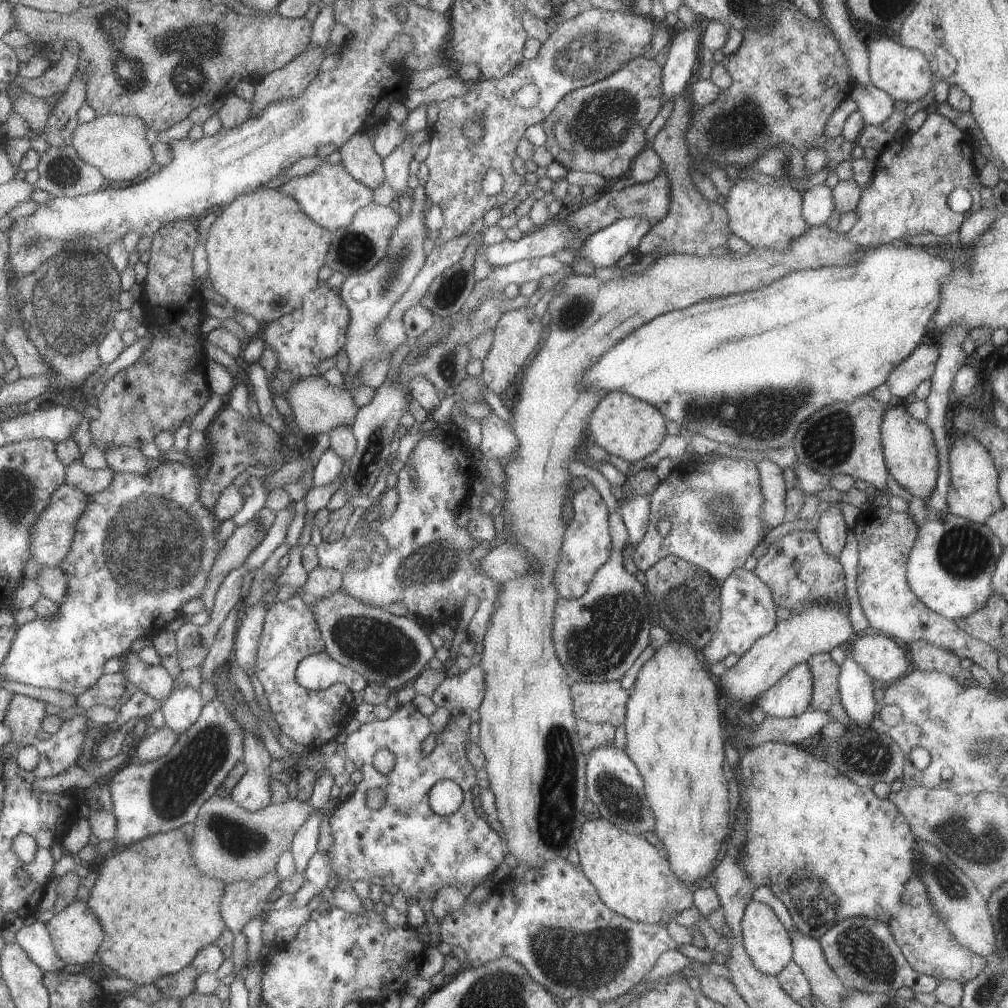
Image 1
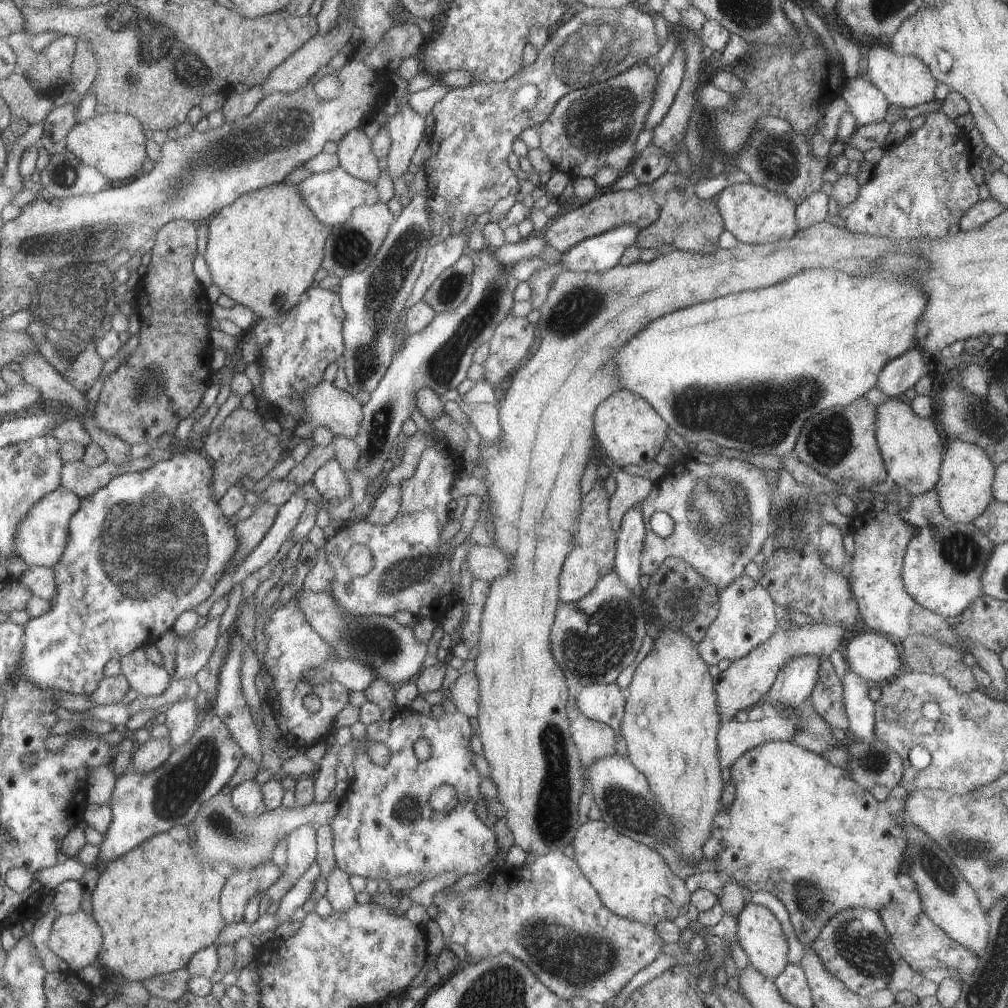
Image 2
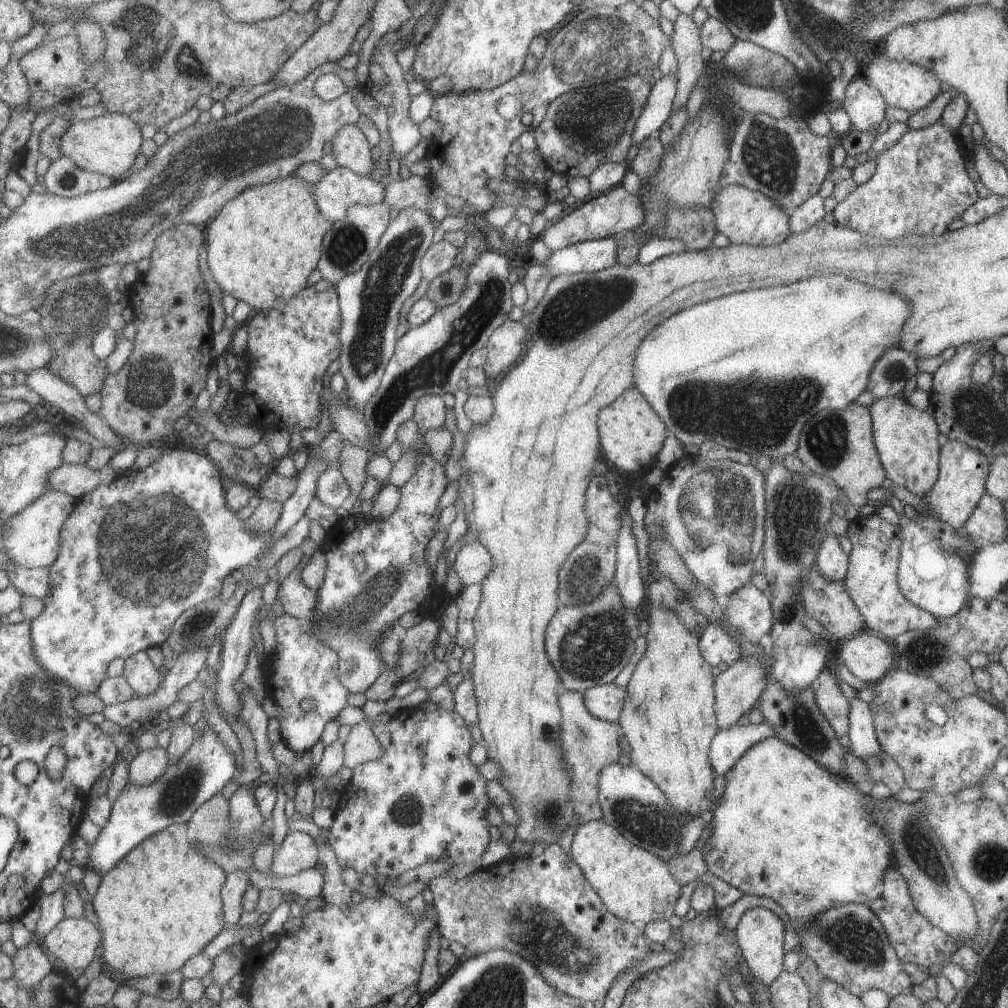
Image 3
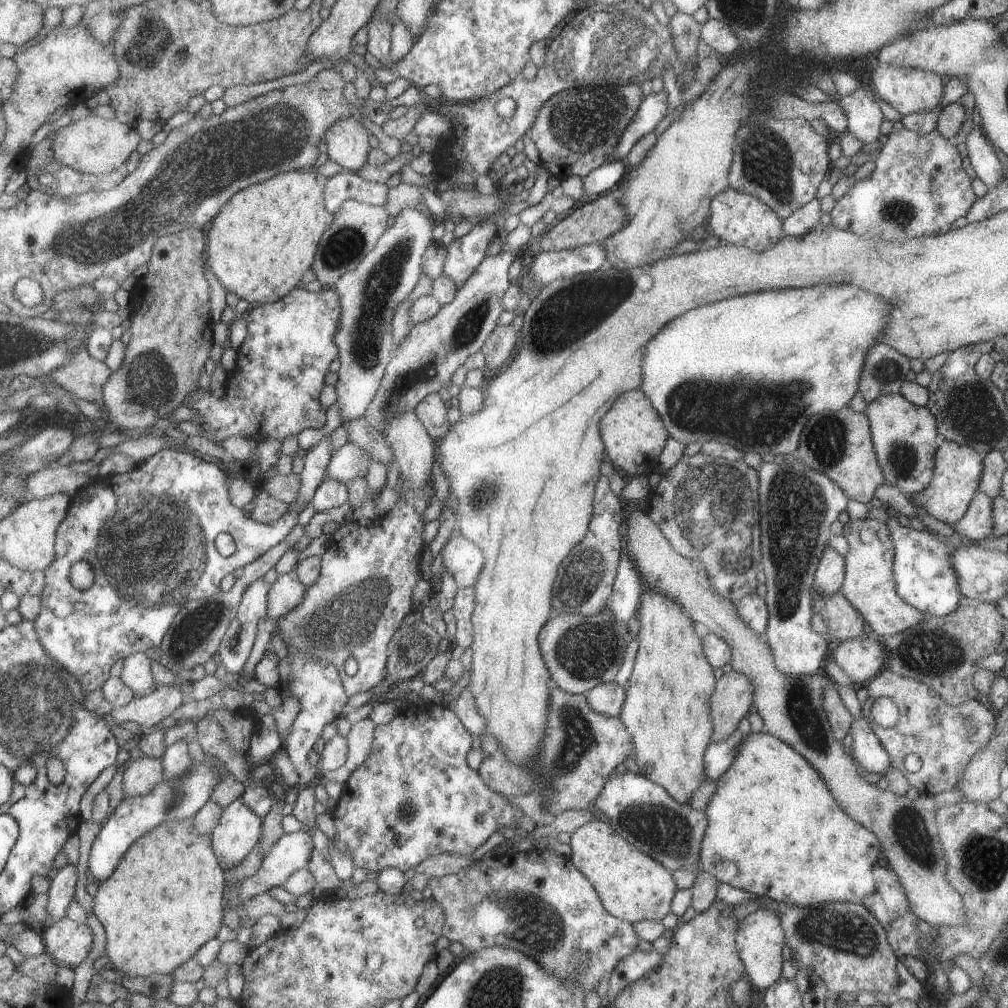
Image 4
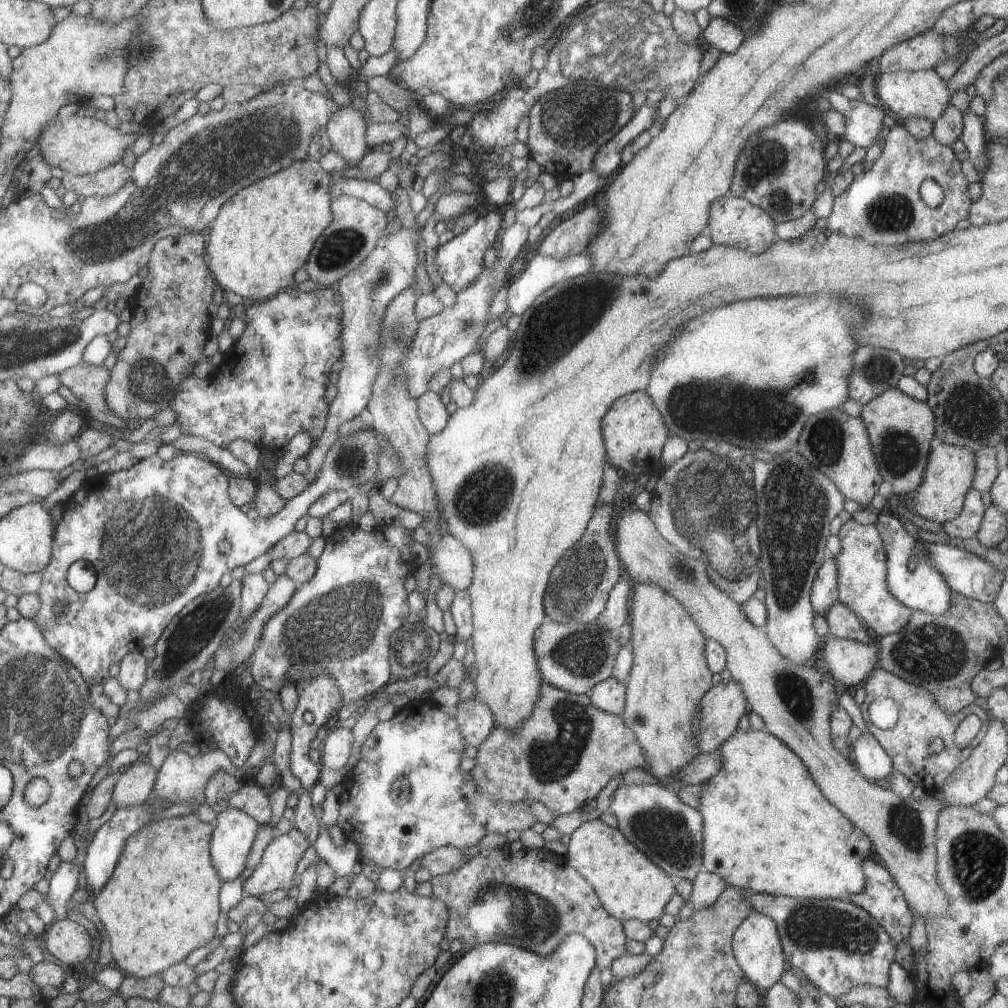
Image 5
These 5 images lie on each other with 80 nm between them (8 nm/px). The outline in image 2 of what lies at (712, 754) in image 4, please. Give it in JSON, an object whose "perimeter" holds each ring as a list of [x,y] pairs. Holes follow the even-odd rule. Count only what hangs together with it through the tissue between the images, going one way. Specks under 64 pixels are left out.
{"perimeter":[[[767,712],[766,715],[756,721],[745,721],[740,723],[733,719],[722,722],[718,726],[716,734],[716,759],[720,768],[730,768],[736,758],[739,758],[746,750],[767,741],[789,741],[792,739],[796,725],[793,721],[785,719],[774,713]]]}

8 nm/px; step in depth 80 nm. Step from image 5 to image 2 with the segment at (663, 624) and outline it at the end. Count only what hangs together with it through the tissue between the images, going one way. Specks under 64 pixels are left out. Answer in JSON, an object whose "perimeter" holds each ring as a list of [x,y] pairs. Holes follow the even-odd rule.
{"perimeter":[[[669,626],[659,629],[647,656],[635,667],[629,686],[624,691],[625,706],[620,722],[627,759],[645,776],[659,809],[663,809],[672,820],[674,844],[671,846],[686,860],[702,858],[703,842],[715,834],[712,818],[722,808],[719,800],[722,790],[721,768],[716,759],[716,734],[721,722],[717,712],[714,679],[707,667],[695,644],[681,630]]]}

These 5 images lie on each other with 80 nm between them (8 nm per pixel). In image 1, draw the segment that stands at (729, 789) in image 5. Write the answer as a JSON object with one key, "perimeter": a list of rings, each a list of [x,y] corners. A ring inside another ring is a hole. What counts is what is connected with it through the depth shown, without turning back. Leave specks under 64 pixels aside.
{"perimeter":[[[767,741],[742,752],[739,756],[736,772],[738,773],[738,793],[746,821],[744,824],[744,841],[738,854],[738,865],[742,873],[752,880],[754,887],[769,887],[772,893],[785,905],[789,911],[794,928],[803,936],[818,939],[833,923],[838,920],[862,916],[883,921],[885,924],[889,917],[898,913],[901,906],[900,896],[905,881],[918,870],[918,855],[915,836],[910,830],[905,817],[896,809],[889,799],[878,799],[870,788],[860,787],[849,777],[846,777],[835,765],[825,759],[819,760],[807,752],[801,745],[790,745],[782,742]]]}

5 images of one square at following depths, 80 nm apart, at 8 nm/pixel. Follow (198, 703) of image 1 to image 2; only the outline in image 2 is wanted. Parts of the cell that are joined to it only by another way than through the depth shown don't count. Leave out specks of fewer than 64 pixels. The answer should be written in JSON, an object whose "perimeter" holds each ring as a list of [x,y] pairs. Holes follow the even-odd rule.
{"perimeter":[[[195,699],[173,702],[165,714],[167,716],[165,725],[169,728],[172,749],[177,750],[187,744],[200,727]]]}

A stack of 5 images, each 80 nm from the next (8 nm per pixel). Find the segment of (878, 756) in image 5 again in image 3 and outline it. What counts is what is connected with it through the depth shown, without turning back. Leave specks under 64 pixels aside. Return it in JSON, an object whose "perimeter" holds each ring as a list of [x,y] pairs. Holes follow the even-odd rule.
{"perimeter":[[[857,693],[848,702],[848,734],[851,746],[848,751],[856,758],[867,758],[881,754],[873,727],[873,716],[869,704],[861,701]]]}

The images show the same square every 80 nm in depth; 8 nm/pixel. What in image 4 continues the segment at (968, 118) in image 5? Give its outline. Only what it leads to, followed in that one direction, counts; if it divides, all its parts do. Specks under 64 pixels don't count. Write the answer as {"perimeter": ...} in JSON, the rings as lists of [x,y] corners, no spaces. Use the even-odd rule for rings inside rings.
{"perimeter":[[[973,127],[967,134],[965,146],[976,177],[987,189],[997,186],[1004,177],[1004,160],[992,149],[979,127]]]}

